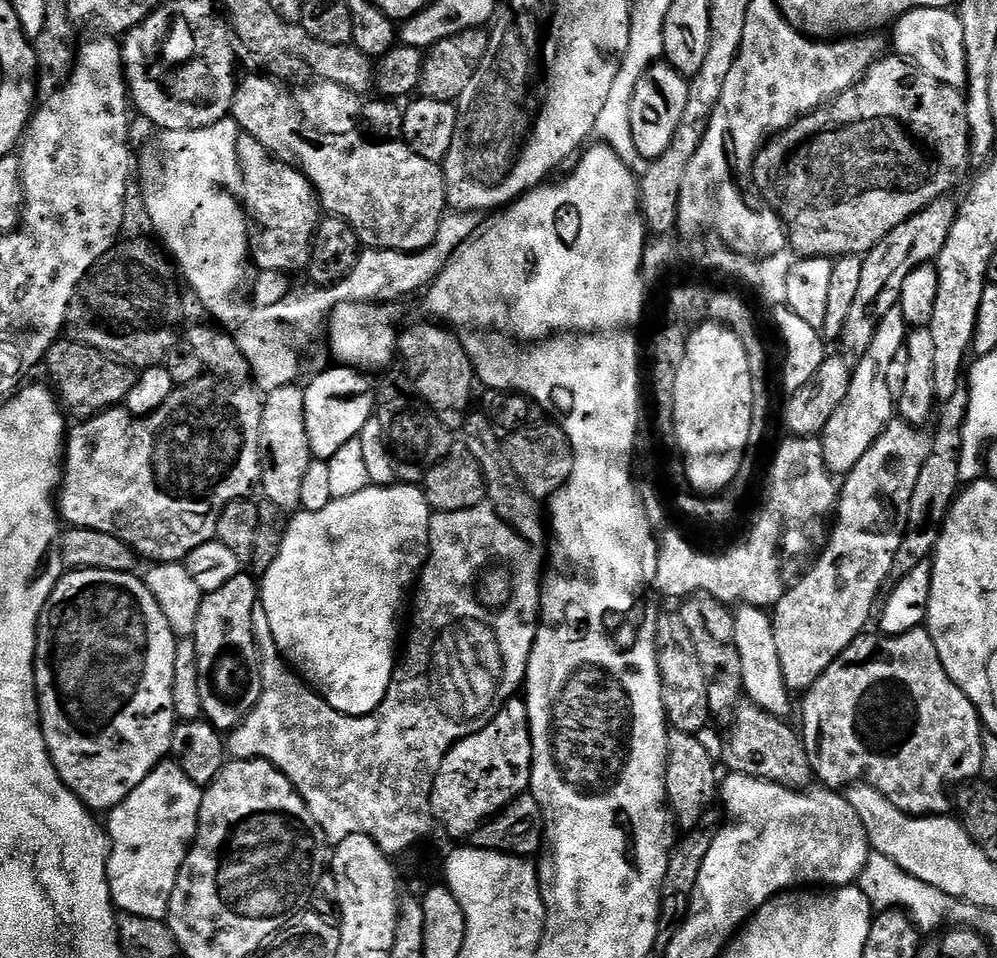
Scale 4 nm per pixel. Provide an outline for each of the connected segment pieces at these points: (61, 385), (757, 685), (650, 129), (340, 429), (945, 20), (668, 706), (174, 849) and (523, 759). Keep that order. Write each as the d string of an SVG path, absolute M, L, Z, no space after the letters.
M61 338L50 346L42 361L43 368L56 387L55 395L61 409L71 419L73 416L76 422L86 421L109 408L123 405L137 377L137 373L128 365L105 356L103 352L93 352L67 338Z
M737 607L734 612L736 629L734 638L738 656L742 658L742 680L747 699L762 710L781 718L791 717L792 696L778 660L778 645L774 643L774 626L771 615L762 608Z
M667 62L651 64L637 77L628 103L637 157L645 161L653 160L658 154L662 154L662 150L666 150L666 146L670 146L670 138L674 138L674 130L678 130L678 121L686 111L687 93L688 80Z
M335 366L320 372L304 388L304 414L306 416L306 438L310 438L310 450L313 457L318 460L328 461L331 456L338 454L346 442L357 439L366 426L366 422L373 419L376 406L376 393L374 384L367 380L367 375L361 374L355 368L347 366Z
M911 8L895 21L891 32L895 55L912 61L930 78L938 78L946 86L967 89L966 36L961 17L952 8Z
M672 614L659 621L658 651L660 654L660 677L662 678L662 692L664 694L664 712L668 716L668 723L675 731L684 732L687 736L709 727L710 713L708 710L708 687L706 674L702 662L698 662L698 650L694 650L694 638L690 638L690 630L681 622L679 615Z
M168 758L160 763L145 780L138 782L138 786L134 786L134 790L130 790L128 797L117 808L113 808L107 813L106 835L110 845L108 850L108 885L112 895L112 903L121 913L129 912L135 916L150 918L151 920L164 920L167 917L170 894L174 894L174 882L178 878L184 859L188 856L188 850L192 846L192 841L196 838L196 827L200 821L200 807L202 806L203 797L204 793L198 785L190 782L190 778L186 778L186 774L176 765L175 760Z
M513 698L504 705L504 709L500 711L493 720L490 721L480 732L475 732L474 735L460 740L446 754L446 758L442 762L442 766L436 775L436 781L432 787L432 814L437 825L444 827L444 832L448 836L453 836L456 842L460 842L463 838L471 837L472 833L477 832L481 826L493 816L503 812L504 807L512 801L518 799L519 796L525 795L529 791L532 783L532 739L530 738L530 730L528 729L528 706L523 699Z

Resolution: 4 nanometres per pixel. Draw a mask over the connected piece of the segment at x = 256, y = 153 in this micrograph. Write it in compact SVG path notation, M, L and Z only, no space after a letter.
M242 134L238 138L238 162L244 179L242 203L251 223L260 227L250 248L250 260L260 272L291 269L291 264L303 265L309 259L316 235L318 196L307 176L291 163L283 164L268 153L265 141Z

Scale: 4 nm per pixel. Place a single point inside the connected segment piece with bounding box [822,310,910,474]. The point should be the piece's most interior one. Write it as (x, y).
(869, 408)

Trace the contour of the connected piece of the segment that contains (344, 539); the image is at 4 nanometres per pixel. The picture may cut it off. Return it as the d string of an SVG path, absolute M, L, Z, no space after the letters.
M403 482L390 488L369 486L358 494L350 494L350 498L332 500L326 510L297 511L293 515L296 517L287 521L278 558L274 558L270 570L262 573L258 600L264 605L266 618L270 621L276 651L343 716L370 714L382 698L386 698L392 671L398 663L396 639L402 636L400 611L428 559L428 535L433 515L423 487Z

